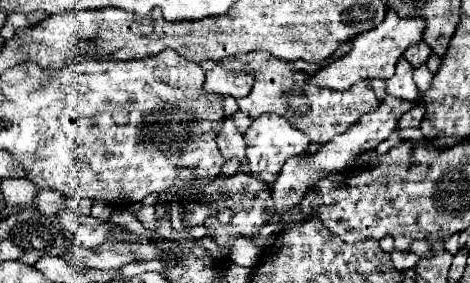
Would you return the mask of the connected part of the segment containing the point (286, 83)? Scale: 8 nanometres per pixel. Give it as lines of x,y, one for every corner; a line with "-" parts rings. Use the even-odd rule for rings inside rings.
248,53
248,55
238,55
238,57
228,57
222,63
232,71
240,71
248,67
256,75
250,95
240,99
240,111
244,111
250,119
256,119
264,113
286,115
288,121
292,121
292,125
296,125
306,137
310,137
311,142
320,145
348,131
356,121
360,121
364,113
372,113
380,105
372,89
368,89
366,81
352,85
344,93
336,93
332,89
320,89
320,87
308,85
304,81
302,71
292,69
290,63
284,63
268,53

